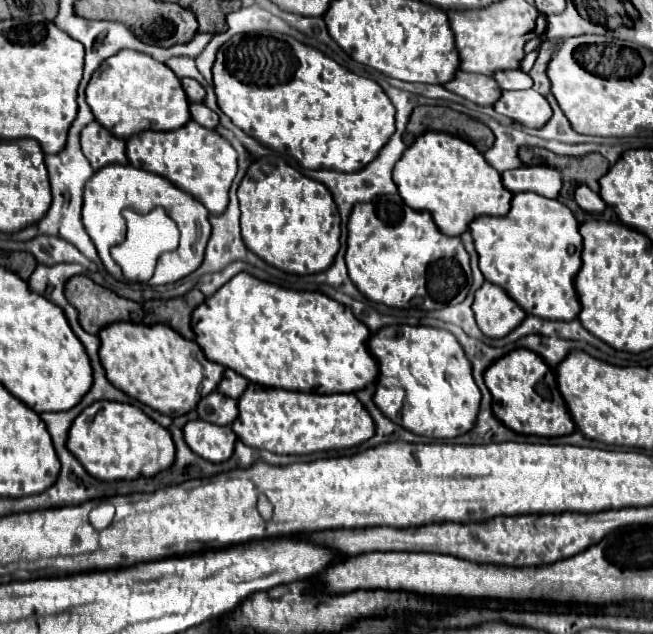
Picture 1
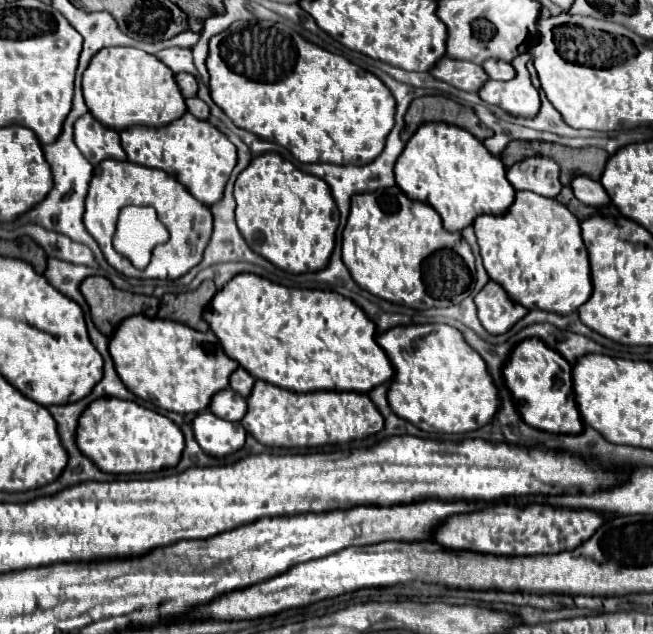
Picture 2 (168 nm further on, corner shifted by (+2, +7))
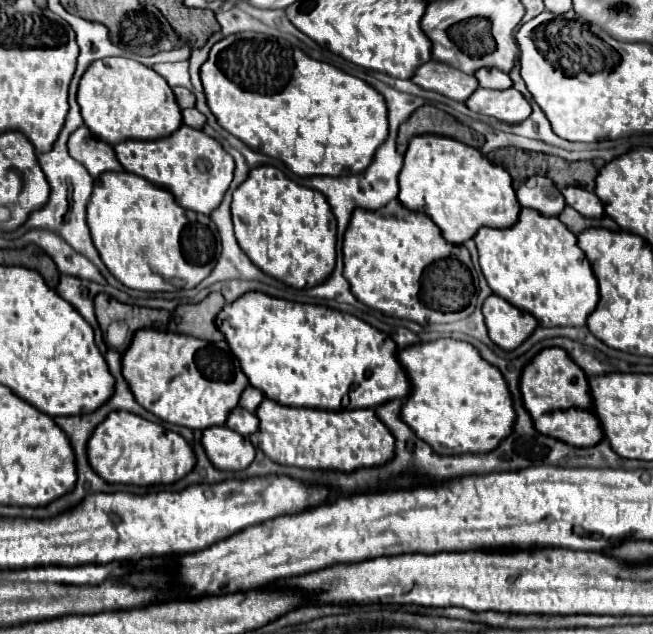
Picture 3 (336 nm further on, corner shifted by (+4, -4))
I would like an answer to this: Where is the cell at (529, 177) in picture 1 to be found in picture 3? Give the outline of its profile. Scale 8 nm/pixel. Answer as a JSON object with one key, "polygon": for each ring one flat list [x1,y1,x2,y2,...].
{"polygon":[[529,177,519,189,517,199,521,207,529,207,547,217,557,217,565,209,565,199,561,191,547,177]]}

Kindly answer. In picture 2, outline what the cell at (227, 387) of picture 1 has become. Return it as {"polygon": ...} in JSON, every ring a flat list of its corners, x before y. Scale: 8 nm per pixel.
{"polygon":[[237,368,233,372,233,376,229,378,229,388,235,390,237,394,241,394,243,398,247,398,251,394,253,384,255,384,255,378,247,370,243,370,243,368]]}

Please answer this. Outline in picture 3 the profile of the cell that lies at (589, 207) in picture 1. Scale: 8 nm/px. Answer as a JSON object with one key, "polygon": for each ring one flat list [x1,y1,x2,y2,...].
{"polygon":[[565,187,563,197,569,207,579,211,583,217,601,217,603,215,603,205,595,193,589,193,581,187]]}

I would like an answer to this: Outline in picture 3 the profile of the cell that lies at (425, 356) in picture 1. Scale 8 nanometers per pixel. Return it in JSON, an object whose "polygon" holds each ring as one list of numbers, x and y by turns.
{"polygon":[[437,339,401,349,399,361,413,387,401,409,401,417,439,455,489,453,513,431,515,409,507,381,473,345,455,339]]}

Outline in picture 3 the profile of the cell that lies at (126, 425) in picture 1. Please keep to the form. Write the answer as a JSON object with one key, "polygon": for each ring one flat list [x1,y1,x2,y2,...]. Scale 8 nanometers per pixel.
{"polygon":[[113,411,107,415,89,439,87,455,89,465,107,483,169,485,183,479,191,467,195,467,195,453,181,435,127,411]]}

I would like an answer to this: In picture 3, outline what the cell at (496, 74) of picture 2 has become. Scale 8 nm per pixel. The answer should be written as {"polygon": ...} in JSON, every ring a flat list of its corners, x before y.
{"polygon":[[483,67,483,69,475,71,475,77,479,81,479,87,487,87,487,89,509,89,513,85,509,75,499,69]]}

